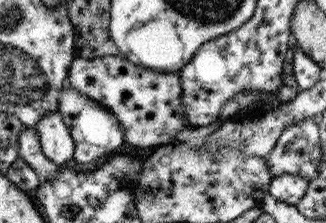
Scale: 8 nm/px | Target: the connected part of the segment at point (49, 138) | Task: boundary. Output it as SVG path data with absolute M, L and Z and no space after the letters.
M54 111L35 127L43 153L58 166L74 159L74 139L61 114Z

